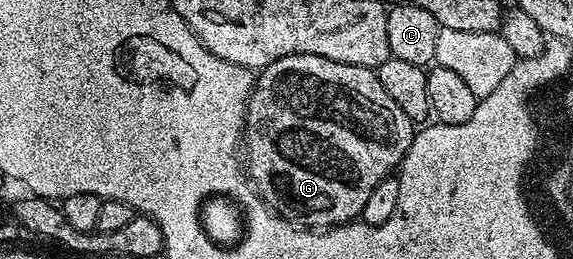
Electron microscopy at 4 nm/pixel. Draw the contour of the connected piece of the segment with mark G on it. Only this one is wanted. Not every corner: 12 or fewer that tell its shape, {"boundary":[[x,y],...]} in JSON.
{"boundary":[[377,71],[257,73],[244,171],[267,209],[357,221],[415,121]]}

